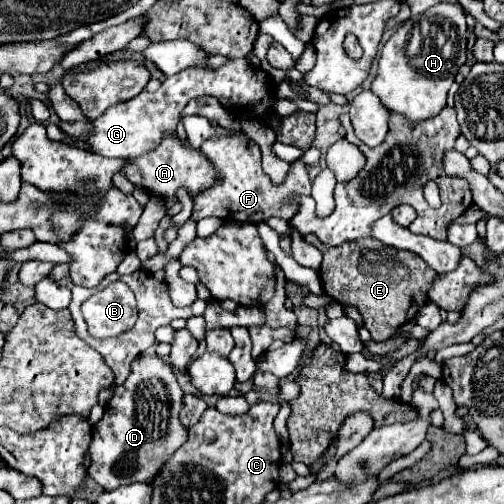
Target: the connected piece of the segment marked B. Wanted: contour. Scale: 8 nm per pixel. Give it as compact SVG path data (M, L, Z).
M112 282L90 296L84 304L84 316L92 336L118 336L130 330L138 318L134 294L124 282Z

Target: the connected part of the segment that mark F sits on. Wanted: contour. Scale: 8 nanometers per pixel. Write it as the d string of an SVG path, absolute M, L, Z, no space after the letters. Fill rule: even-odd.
M244 132L240 134L226 134L226 136L210 136L200 150L204 156L222 172L222 184L208 188L206 192L198 194L194 198L194 210L192 218L200 220L206 216L216 216L224 222L250 222L250 224L260 224L266 222L272 216L278 216L286 221L292 219L298 210L297 204L292 204L289 200L293 194L310 194L312 182L308 178L304 162L292 162L290 170L284 178L282 184L274 184L268 174L262 170L262 154L260 146L250 140Z

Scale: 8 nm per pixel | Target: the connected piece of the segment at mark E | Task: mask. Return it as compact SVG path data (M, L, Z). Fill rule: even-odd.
M308 234L304 240L314 244L324 256L320 266L324 292L336 302L356 308L374 342L386 342L398 326L414 320L420 306L428 302L428 290L436 272L418 254L394 250L374 238L358 238L342 246L326 246L314 234Z

